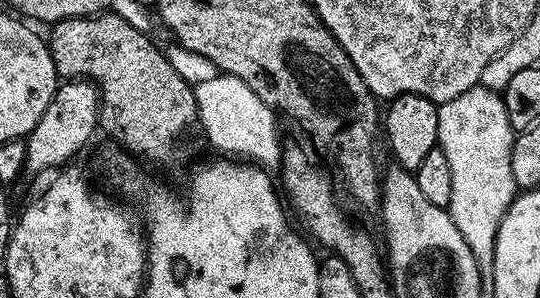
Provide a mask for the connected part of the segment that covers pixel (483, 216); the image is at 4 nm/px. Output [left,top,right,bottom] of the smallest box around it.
[437,85,517,271]

